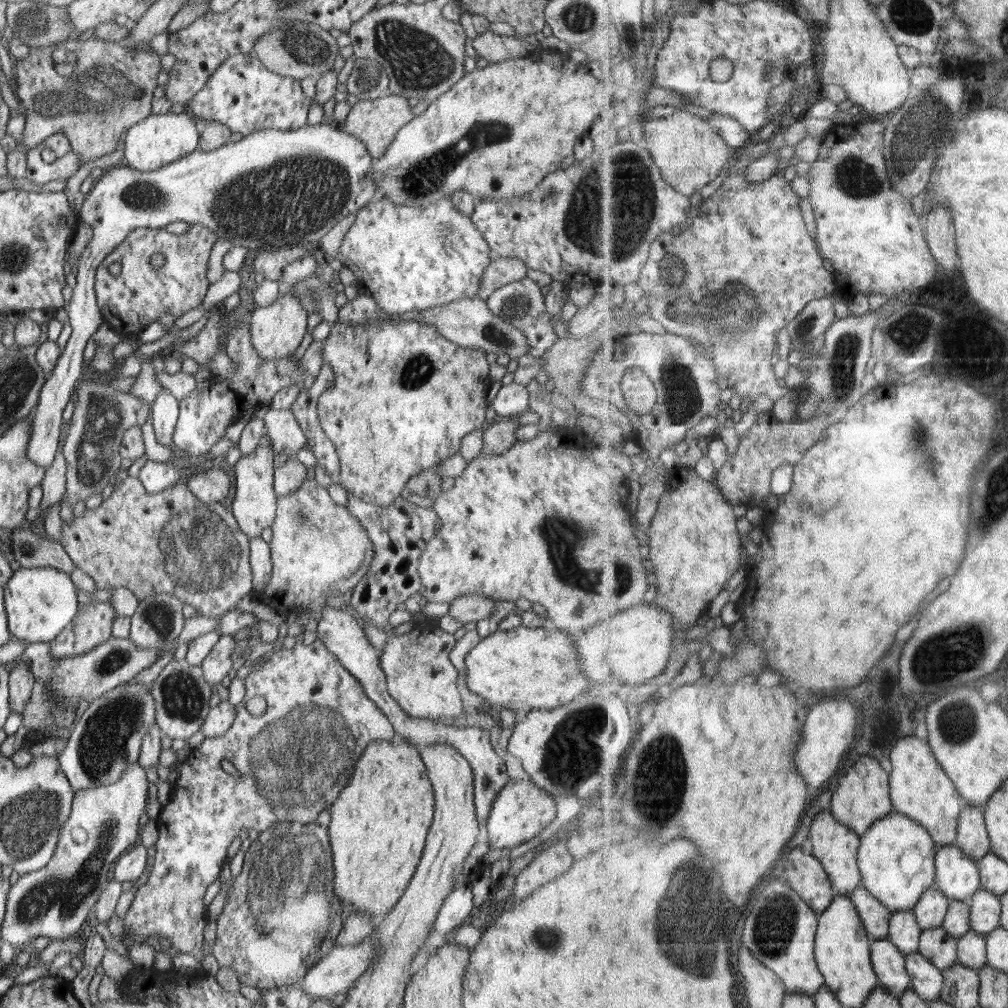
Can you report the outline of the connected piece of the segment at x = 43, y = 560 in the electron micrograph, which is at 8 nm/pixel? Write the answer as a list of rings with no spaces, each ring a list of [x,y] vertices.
[[[20,528],[10,536],[8,555],[24,568],[48,567],[71,573],[75,564],[59,541],[43,538],[32,529]]]

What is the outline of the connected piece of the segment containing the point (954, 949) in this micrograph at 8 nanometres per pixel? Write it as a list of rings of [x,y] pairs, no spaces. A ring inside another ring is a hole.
[[[945,926],[924,931],[921,951],[936,966],[942,969],[952,968],[961,962],[959,955],[959,937],[952,934]]]

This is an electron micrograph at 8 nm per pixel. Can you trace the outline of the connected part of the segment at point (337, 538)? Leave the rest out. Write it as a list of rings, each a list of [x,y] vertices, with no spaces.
[[[306,479],[294,492],[277,498],[271,528],[272,572],[259,593],[270,608],[321,610],[331,592],[352,591],[372,562],[372,541],[364,527],[346,507],[337,506],[315,479]]]

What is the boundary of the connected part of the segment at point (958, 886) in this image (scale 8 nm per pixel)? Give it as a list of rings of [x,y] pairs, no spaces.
[[[944,845],[937,856],[937,886],[954,900],[971,901],[973,896],[984,889],[983,874],[977,859],[966,855],[957,845]]]

